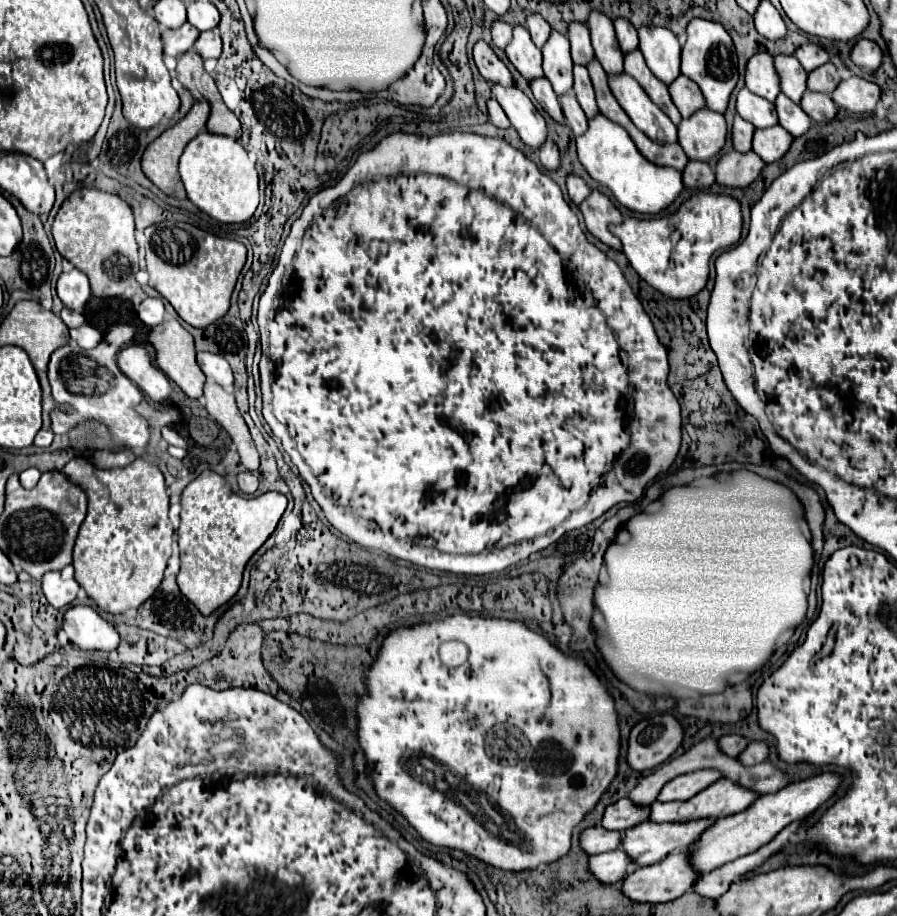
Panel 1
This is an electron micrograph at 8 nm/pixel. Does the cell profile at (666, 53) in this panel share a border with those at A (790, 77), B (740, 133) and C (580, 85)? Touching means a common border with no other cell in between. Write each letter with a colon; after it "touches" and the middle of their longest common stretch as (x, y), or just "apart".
A: apart
B: apart
C: apart

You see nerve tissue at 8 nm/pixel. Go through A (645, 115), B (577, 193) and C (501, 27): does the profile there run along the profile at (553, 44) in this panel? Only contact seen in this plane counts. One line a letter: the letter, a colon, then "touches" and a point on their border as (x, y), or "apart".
A: apart
B: apart
C: apart

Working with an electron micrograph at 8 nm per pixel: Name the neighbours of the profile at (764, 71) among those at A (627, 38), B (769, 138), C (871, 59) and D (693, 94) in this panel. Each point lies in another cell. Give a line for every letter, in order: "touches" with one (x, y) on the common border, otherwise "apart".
A: apart
B: apart
C: apart
D: apart

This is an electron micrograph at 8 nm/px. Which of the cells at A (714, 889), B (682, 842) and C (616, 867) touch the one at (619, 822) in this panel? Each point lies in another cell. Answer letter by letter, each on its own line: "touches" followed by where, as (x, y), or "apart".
A: apart
B: touches (635, 825)
C: apart

